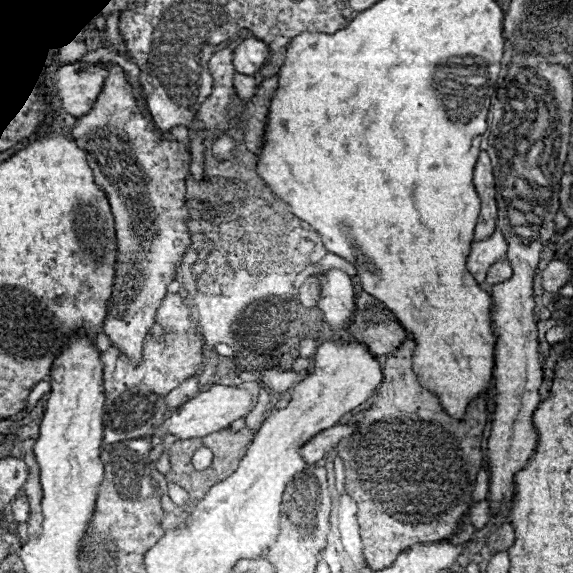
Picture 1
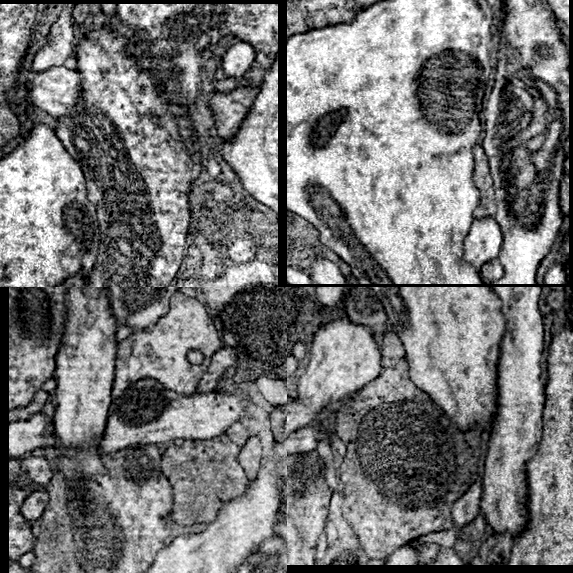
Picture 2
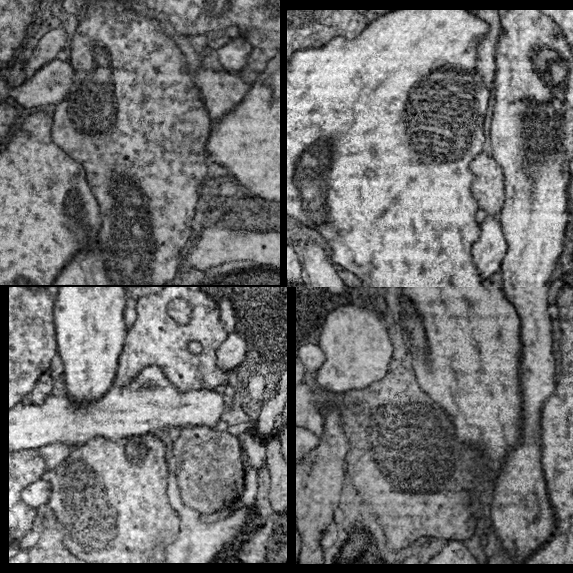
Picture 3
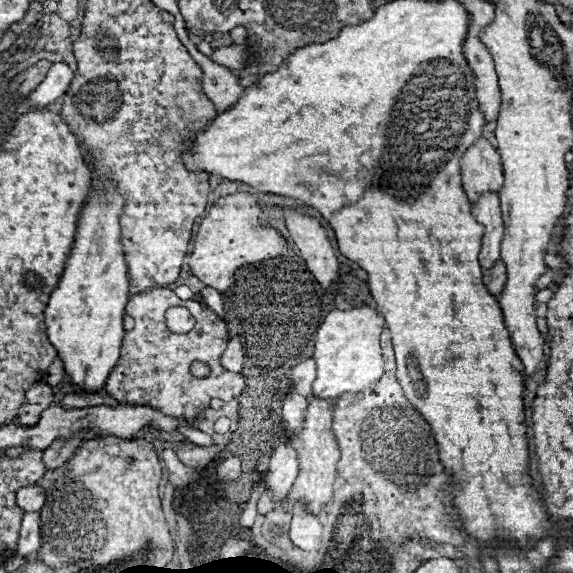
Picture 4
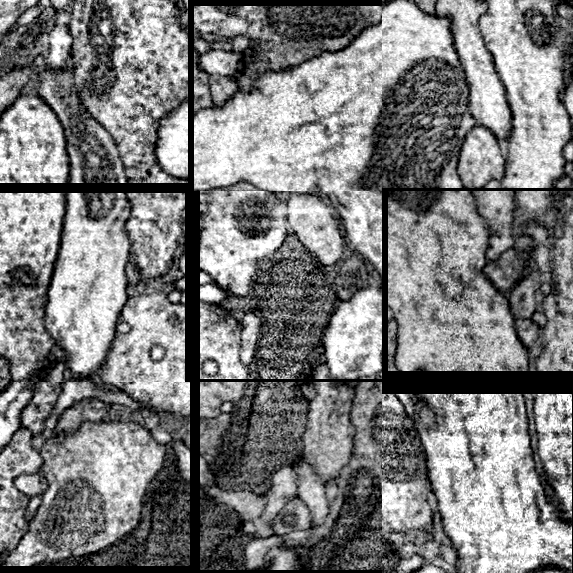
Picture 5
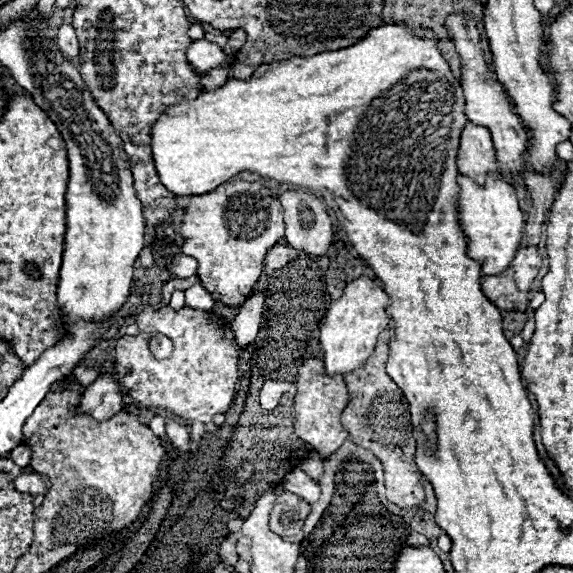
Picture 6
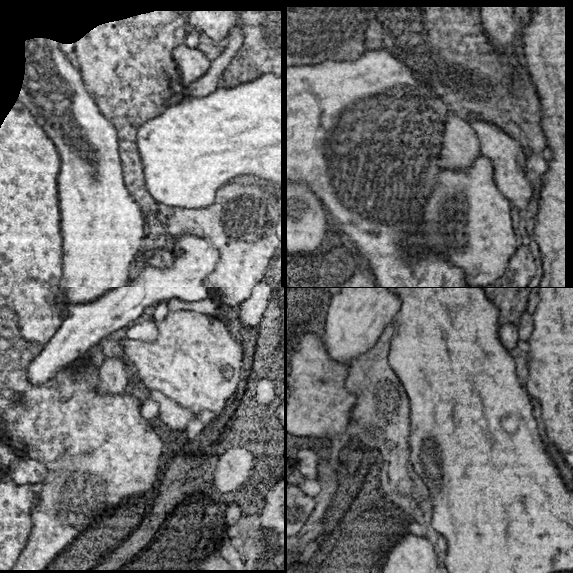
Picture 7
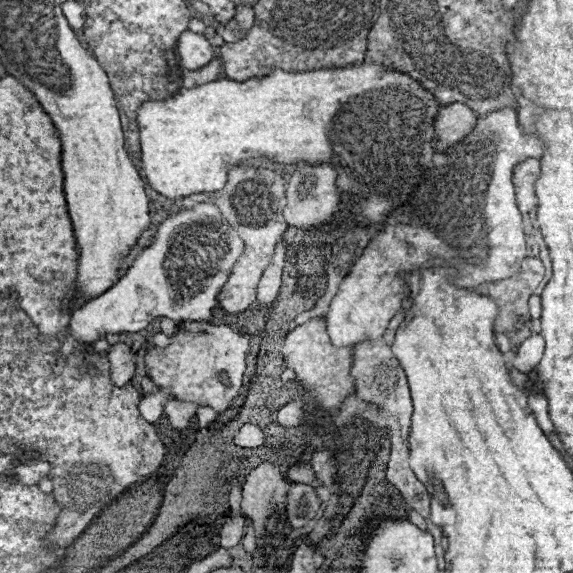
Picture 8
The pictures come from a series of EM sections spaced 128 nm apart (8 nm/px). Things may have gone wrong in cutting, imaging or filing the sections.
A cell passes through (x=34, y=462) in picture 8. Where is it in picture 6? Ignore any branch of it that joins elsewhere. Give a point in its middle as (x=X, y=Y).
(x=33, y=484)

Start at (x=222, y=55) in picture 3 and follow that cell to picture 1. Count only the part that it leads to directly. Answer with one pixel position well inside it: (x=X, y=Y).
(x=252, y=54)

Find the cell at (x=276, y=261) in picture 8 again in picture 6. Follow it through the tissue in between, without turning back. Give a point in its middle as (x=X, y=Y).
(x=246, y=326)

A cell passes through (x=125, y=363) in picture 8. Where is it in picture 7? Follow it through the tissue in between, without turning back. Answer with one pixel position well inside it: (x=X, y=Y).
(x=113, y=373)

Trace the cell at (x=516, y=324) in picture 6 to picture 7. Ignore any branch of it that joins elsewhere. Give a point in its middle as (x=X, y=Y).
(x=508, y=334)

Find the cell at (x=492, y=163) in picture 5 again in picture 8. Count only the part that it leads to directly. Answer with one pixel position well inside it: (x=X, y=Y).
(x=456, y=122)

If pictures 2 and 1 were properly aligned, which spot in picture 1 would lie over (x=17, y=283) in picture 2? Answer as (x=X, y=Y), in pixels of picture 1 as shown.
(x=26, y=279)

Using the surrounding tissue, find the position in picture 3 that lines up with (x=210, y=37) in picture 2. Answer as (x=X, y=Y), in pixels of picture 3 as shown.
(x=212, y=31)

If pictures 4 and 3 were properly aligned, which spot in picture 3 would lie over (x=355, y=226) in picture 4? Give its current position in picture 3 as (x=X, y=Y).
(x=355, y=236)

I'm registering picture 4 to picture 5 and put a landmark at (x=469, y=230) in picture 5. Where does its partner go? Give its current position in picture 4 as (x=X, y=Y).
(x=464, y=241)

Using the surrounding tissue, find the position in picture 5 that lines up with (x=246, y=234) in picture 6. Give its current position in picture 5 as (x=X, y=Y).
(x=254, y=230)

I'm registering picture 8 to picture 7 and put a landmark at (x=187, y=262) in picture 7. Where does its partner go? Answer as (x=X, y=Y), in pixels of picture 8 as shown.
(x=193, y=252)

